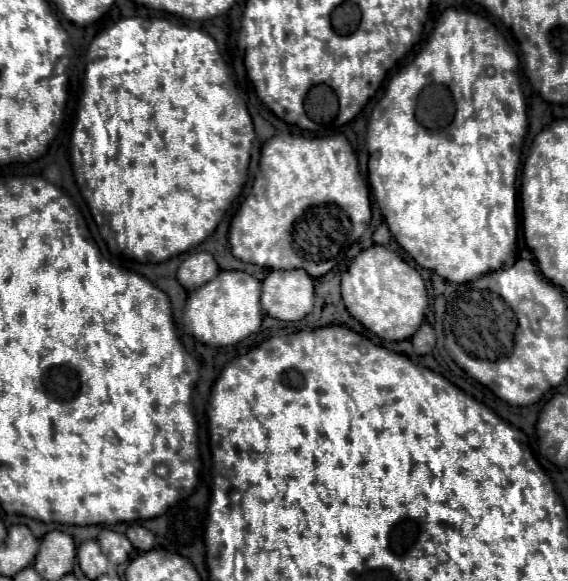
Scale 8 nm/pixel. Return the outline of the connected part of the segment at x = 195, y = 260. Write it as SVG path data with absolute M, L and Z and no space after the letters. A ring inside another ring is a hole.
M198 251L188 255L178 267L178 281L186 291L202 287L218 275L218 263L206 251Z

